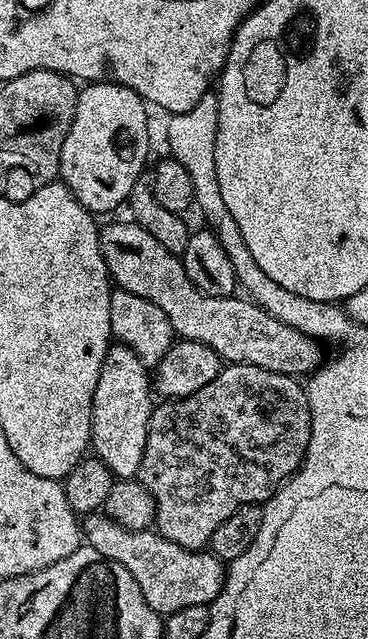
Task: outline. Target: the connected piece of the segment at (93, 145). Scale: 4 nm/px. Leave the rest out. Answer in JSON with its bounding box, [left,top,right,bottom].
[59,82,148,214]

